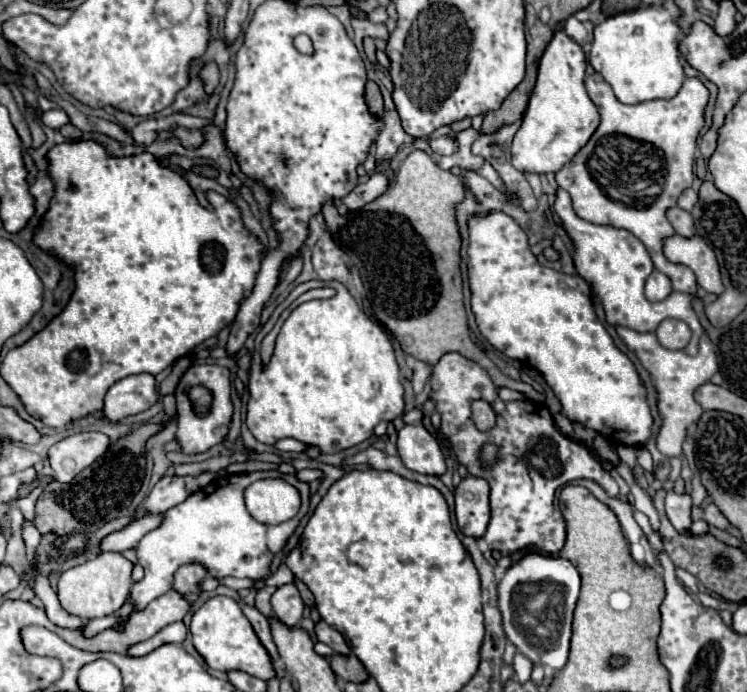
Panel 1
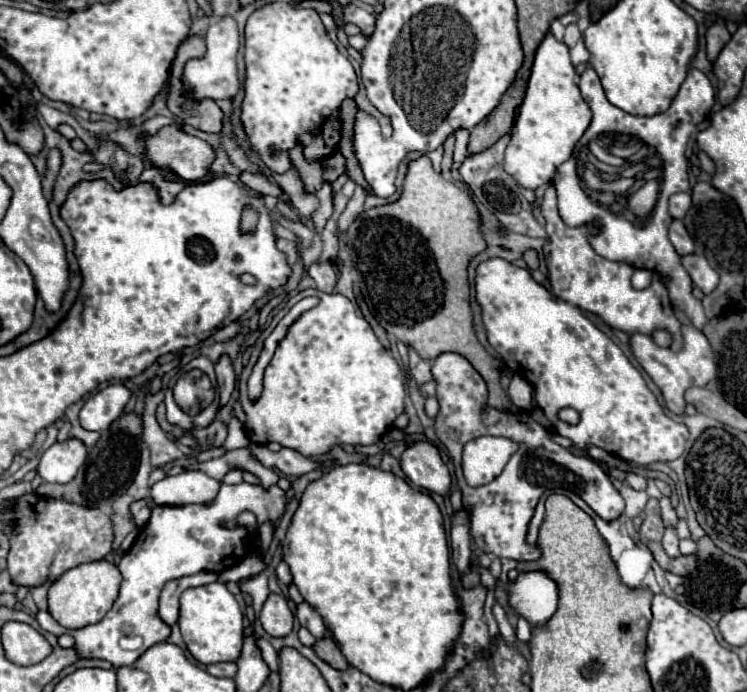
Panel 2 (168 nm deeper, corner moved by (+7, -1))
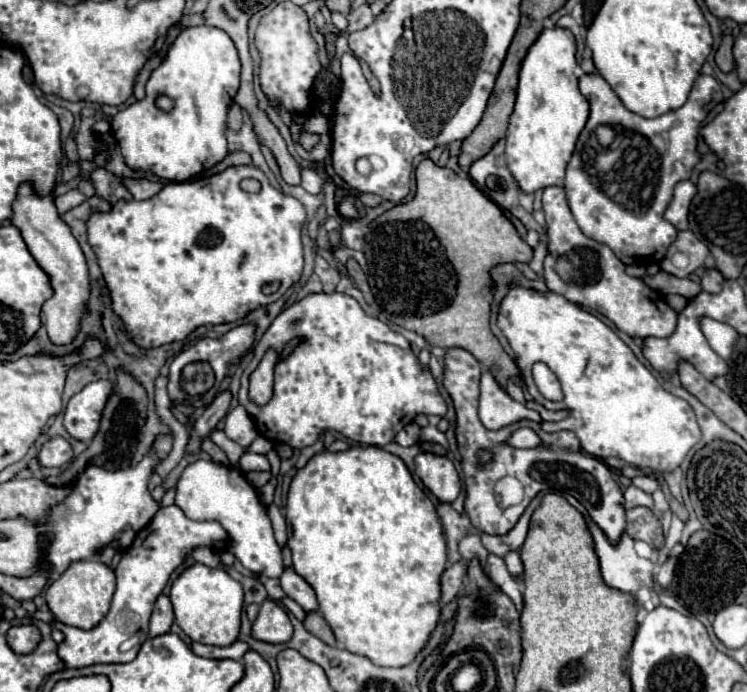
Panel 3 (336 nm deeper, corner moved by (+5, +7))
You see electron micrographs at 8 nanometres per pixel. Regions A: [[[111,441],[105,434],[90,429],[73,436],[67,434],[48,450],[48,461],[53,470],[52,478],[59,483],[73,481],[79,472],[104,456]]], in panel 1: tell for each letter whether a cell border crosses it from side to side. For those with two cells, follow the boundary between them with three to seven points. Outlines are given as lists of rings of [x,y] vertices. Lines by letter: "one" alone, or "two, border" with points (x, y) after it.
A: one

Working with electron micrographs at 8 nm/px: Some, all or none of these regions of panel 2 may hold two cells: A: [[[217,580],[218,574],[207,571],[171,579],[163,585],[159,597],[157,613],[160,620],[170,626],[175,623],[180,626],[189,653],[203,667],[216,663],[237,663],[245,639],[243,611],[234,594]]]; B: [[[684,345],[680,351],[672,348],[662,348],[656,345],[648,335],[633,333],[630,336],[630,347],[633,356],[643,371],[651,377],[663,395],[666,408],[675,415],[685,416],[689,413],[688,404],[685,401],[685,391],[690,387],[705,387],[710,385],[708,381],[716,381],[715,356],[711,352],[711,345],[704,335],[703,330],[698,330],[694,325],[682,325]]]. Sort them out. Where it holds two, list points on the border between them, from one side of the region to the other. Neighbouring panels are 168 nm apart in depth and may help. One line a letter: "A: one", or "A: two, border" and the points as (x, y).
A: two, border (216, 580), (188, 588), (179, 597), (177, 622)
B: one

